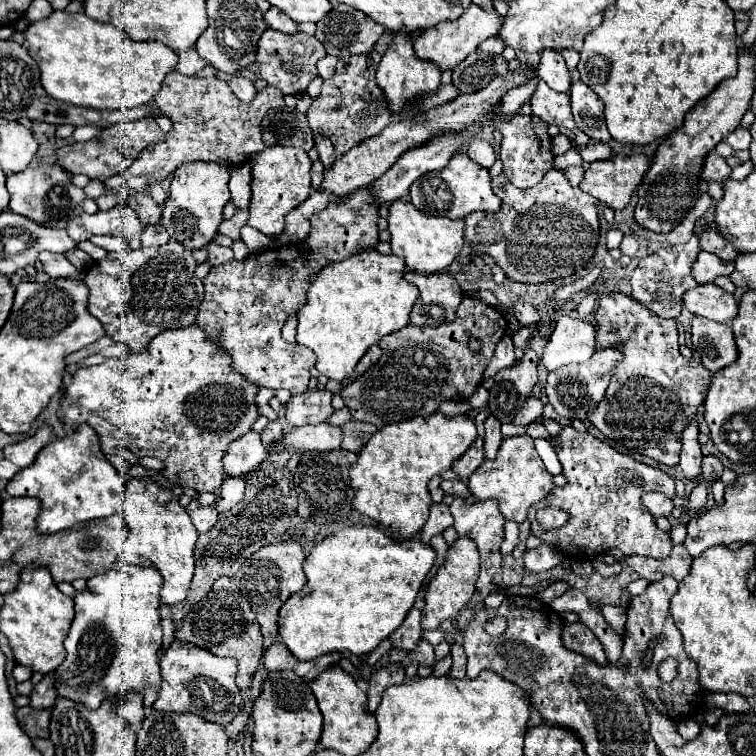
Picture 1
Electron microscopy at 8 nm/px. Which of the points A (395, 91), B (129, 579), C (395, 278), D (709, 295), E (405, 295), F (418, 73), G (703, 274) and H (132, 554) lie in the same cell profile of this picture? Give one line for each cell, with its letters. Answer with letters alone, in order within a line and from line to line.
A F
B
C E
D
G
H

